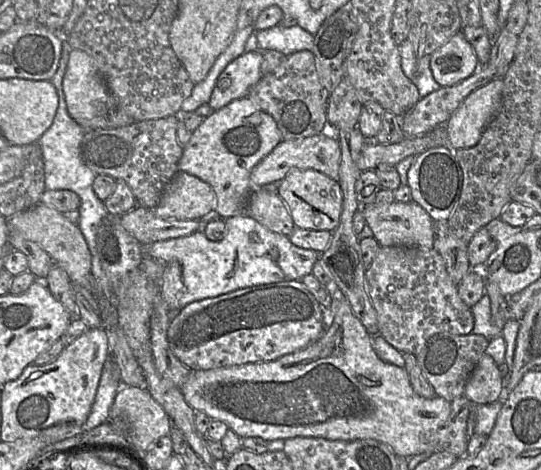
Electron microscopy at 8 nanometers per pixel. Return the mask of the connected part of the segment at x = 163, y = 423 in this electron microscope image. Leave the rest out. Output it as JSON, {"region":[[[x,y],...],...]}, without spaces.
{"region":[[[122,385],[111,417],[123,417],[128,421],[128,444],[143,453],[159,438],[170,434],[170,418],[146,388]]]}

